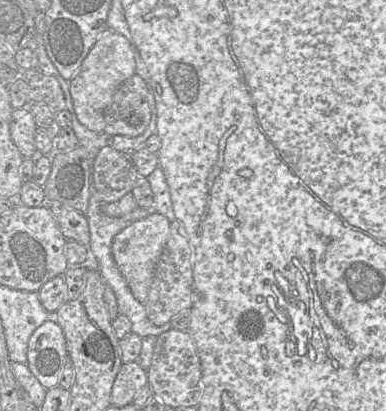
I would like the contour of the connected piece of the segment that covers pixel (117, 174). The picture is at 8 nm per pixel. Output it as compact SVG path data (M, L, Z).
M111 145L99 150L93 163L92 188L97 201L111 203L131 193L141 176L130 155Z

